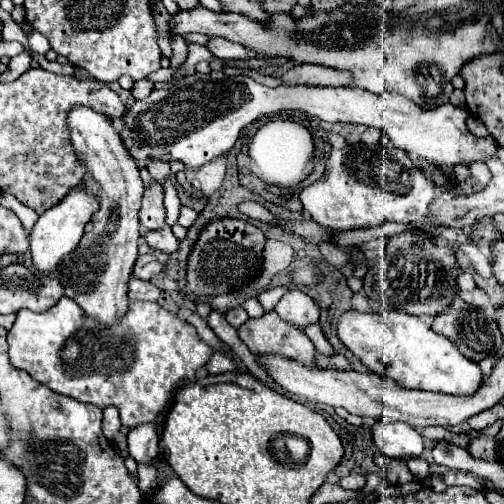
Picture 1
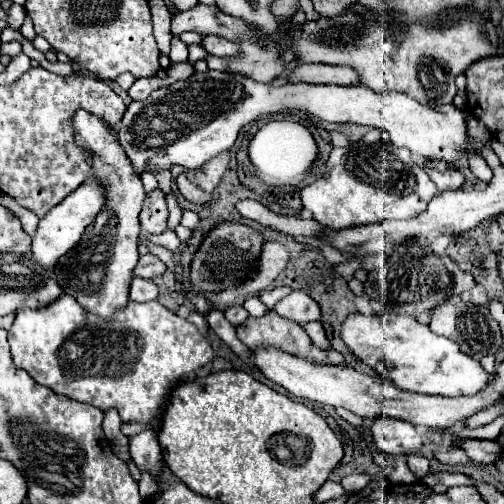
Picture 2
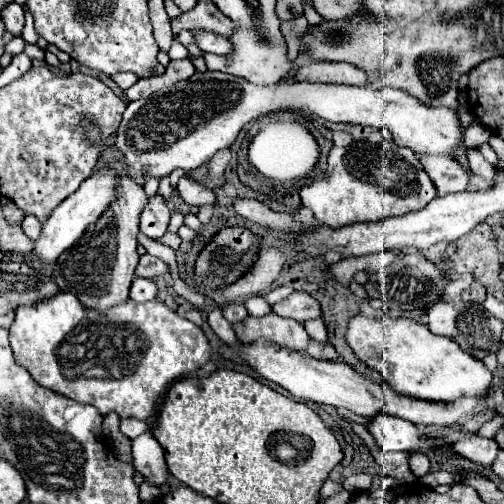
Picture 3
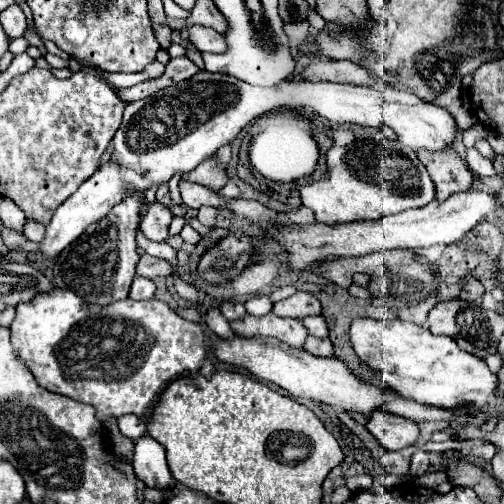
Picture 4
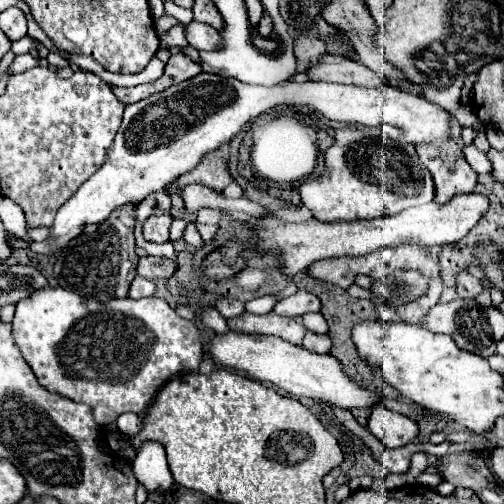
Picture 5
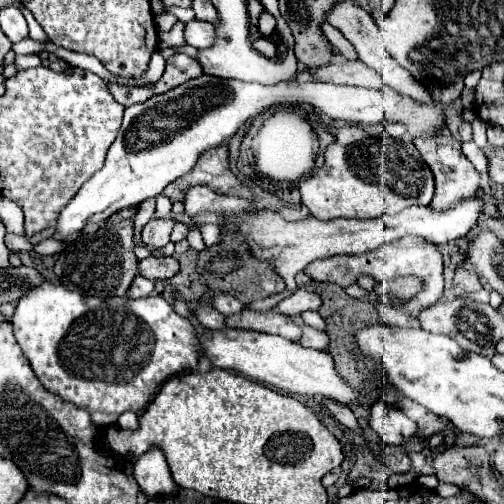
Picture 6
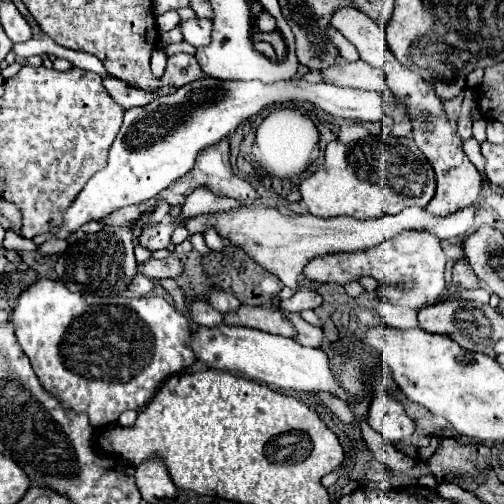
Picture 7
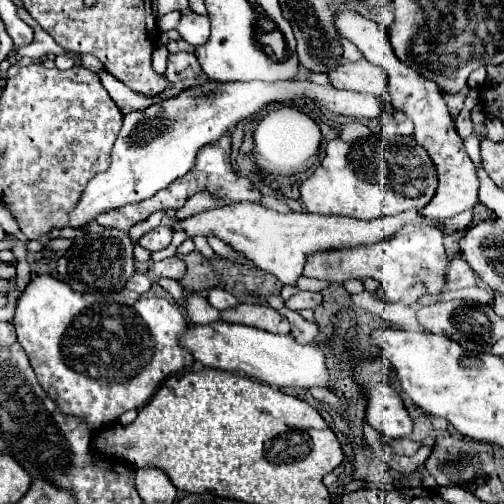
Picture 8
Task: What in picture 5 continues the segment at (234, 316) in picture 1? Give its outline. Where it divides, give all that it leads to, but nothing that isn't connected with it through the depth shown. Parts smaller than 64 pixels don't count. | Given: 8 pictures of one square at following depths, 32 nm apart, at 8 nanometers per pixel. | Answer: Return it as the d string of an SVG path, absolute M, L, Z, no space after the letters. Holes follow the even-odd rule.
M222 296L222 298L216 300L216 310L218 310L224 318L234 318L234 316L244 314L244 304L242 304L240 300L236 300L236 298L226 298L226 296Z

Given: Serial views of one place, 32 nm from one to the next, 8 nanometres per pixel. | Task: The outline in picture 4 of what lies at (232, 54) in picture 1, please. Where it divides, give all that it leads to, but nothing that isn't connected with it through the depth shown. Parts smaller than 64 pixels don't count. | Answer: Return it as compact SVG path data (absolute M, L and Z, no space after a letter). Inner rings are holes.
M192 26L192 28L188 28L188 40L200 52L224 52L226 50L224 36L218 34L214 28Z

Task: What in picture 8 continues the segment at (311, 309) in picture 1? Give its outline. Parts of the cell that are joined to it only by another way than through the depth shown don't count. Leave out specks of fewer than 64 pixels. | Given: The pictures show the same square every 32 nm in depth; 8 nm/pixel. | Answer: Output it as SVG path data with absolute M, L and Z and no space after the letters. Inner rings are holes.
M298 292L290 300L286 300L286 306L292 310L302 310L302 308L316 308L322 302L320 292Z

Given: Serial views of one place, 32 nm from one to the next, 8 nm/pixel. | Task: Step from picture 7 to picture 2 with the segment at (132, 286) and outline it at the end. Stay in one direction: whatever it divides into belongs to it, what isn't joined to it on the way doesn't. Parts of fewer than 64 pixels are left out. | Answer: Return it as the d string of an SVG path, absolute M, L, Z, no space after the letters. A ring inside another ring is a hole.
M134 278L130 284L130 300L134 302L148 302L148 300L156 300L158 296L158 288L152 280L144 280L144 278Z

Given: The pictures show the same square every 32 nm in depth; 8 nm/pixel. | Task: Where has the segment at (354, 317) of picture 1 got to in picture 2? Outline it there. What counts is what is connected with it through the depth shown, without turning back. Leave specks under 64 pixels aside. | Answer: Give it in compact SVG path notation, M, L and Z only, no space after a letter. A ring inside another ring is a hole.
M350 314L342 324L342 340L346 346L354 352L356 358L360 358L364 364L372 366L382 378L392 380L396 388L404 392L414 394L428 394L428 396L474 396L482 388L488 386L492 376L482 368L478 360L472 360L472 356L460 352L458 344L454 340L448 340L444 336L432 334L430 328L422 322L418 322L412 316L402 314L382 314L382 316L364 316L364 314Z

